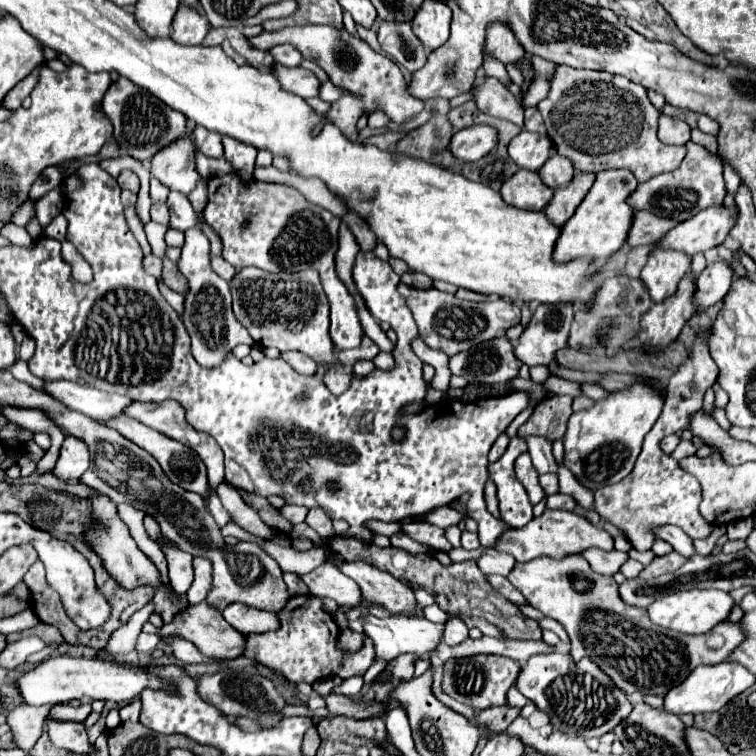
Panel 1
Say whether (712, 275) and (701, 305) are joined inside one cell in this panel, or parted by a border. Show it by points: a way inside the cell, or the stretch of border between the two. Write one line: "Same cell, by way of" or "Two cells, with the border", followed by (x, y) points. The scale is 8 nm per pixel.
Same cell, by way of (708, 298)

